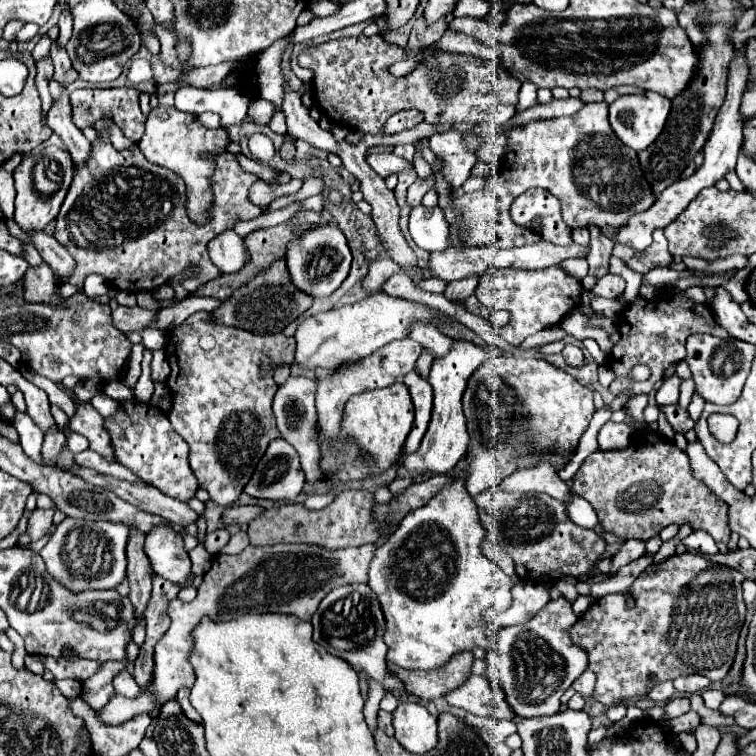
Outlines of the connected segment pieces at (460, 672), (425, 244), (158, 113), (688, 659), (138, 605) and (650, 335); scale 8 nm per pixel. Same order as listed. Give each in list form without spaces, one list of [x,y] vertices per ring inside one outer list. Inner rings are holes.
[[[457,653],[451,659],[451,665],[447,665],[447,669],[435,673],[397,673],[397,677],[405,683],[407,693],[413,693],[421,699],[445,697],[469,679],[473,661],[473,653]]]
[[[417,205],[411,209],[409,217],[409,233],[413,241],[427,251],[441,251],[447,247],[449,225],[441,207],[425,207]]]
[[[159,105],[157,109],[153,109],[149,113],[145,133],[143,133],[141,141],[137,143],[147,161],[167,167],[183,177],[183,181],[187,183],[187,211],[189,211],[191,221],[195,221],[195,223],[207,221],[207,209],[211,205],[211,191],[207,191],[207,187],[209,187],[209,179],[213,173],[213,155],[225,151],[225,145],[229,143],[227,137],[221,141],[215,141],[215,135],[227,135],[227,131],[225,129],[213,129],[213,131],[205,129],[195,115],[181,113],[175,107]],[[203,151],[209,151],[209,159],[201,157]]]
[[[679,553],[679,555],[673,555],[669,557],[667,561],[663,563],[653,563],[649,565],[637,579],[635,583],[629,587],[629,593],[635,597],[635,607],[627,607],[625,605],[625,595],[605,595],[601,599],[597,599],[577,621],[575,625],[571,627],[571,641],[581,647],[587,657],[589,657],[589,669],[597,675],[597,687],[595,687],[595,695],[593,699],[611,707],[615,705],[617,701],[621,699],[629,699],[629,697],[641,697],[641,695],[647,695],[657,683],[661,681],[673,681],[677,677],[683,677],[683,675],[691,675],[691,673],[699,673],[699,675],[705,675],[707,679],[711,681],[721,681],[727,671],[731,669],[731,663],[733,663],[733,657],[735,657],[735,649],[737,649],[737,637],[739,637],[739,631],[743,627],[743,621],[745,621],[745,603],[743,603],[743,593],[741,593],[741,583],[743,583],[743,575],[735,569],[729,569],[729,567],[723,567],[723,565],[713,565],[711,561],[707,561],[703,555],[699,553]]]
[[[129,527],[127,541],[127,581],[129,581],[129,599],[135,605],[135,617],[139,617],[149,601],[152,591],[153,569],[144,551],[145,535],[139,529]]]
[[[667,289],[661,291],[659,297],[647,299],[637,295],[631,305],[627,305],[617,315],[617,327],[621,333],[621,341],[609,353],[609,367],[615,371],[617,379],[611,383],[609,391],[619,397],[625,391],[631,391],[631,397],[647,395],[657,381],[661,381],[665,369],[673,363],[679,363],[685,357],[685,339],[691,333],[711,333],[717,337],[727,337],[729,333],[715,321],[711,307],[705,303],[695,303],[685,297],[685,291]],[[645,363],[651,369],[651,377],[643,383],[633,383],[627,379],[627,373],[633,365]]]

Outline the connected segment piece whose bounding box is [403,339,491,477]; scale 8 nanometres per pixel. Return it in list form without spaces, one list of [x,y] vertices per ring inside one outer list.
[[[455,339],[451,353],[447,353],[447,357],[441,357],[439,361],[433,363],[431,373],[429,373],[429,383],[433,387],[433,415],[431,415],[431,423],[429,429],[419,445],[419,449],[415,453],[411,453],[411,457],[405,459],[405,469],[421,473],[421,475],[445,475],[451,473],[457,465],[457,461],[467,453],[467,445],[469,445],[469,433],[467,433],[467,425],[465,425],[465,415],[461,409],[461,395],[463,389],[467,385],[467,379],[471,377],[471,373],[483,363],[489,361],[489,353],[469,341],[463,339]]]

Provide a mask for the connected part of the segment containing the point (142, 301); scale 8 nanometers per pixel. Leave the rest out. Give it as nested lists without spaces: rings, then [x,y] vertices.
[[[139,291],[136,293],[137,304],[146,309],[160,310],[161,307],[154,299],[151,292]]]

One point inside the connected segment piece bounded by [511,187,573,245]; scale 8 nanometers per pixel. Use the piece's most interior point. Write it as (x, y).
(536, 204)

